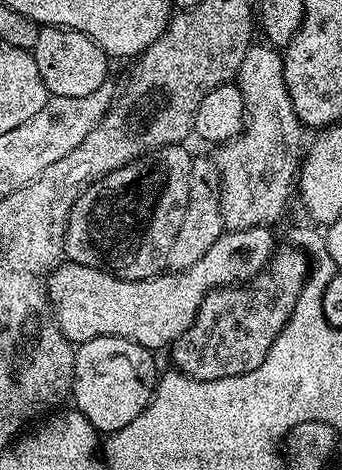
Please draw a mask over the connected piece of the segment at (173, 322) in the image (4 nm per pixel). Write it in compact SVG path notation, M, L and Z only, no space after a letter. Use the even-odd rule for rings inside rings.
M265 226L222 231L215 246L211 246L211 250L207 250L207 254L203 254L203 258L199 258L199 262L195 262L195 266L182 272L169 270L151 280L120 280L117 276L101 272L91 266L62 262L47 278L49 303L55 313L59 330L65 337L73 341L74 345L100 336L118 336L150 350L168 349L174 340L184 334L187 326L191 326L191 322L206 296L214 290L225 290L230 286L244 285L265 271L269 259L273 257L275 251L273 236L269 232L272 231Z

